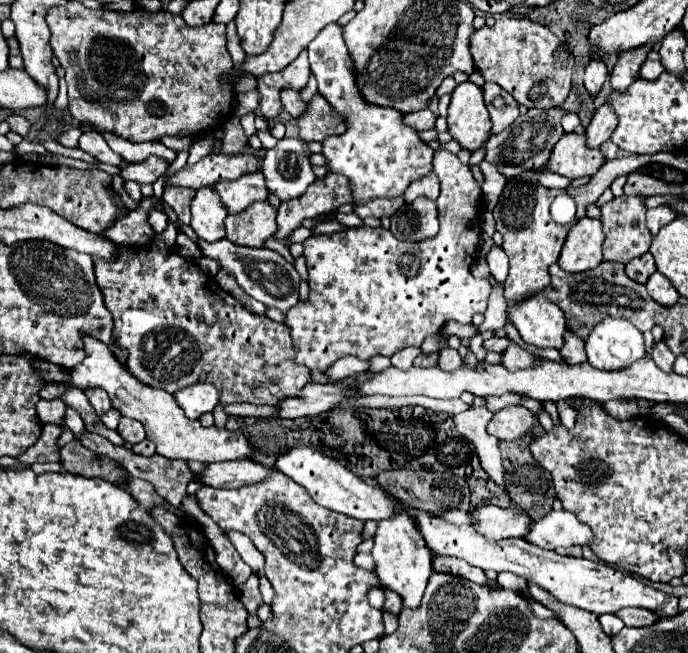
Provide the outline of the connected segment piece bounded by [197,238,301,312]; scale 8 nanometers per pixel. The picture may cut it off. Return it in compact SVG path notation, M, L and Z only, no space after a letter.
M197 238L197 246L201 248L203 256L213 258L221 264L221 270L225 270L229 276L237 280L237 284L255 300L263 302L267 308L277 308L281 312L291 310L299 302L299 274L293 264L289 264L279 252L269 248L243 248L239 244L233 244L231 240L223 238L217 242L205 242Z

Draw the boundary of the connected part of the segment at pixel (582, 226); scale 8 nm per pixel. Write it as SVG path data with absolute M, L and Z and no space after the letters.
M593 218L577 220L567 234L557 264L567 272L585 272L597 268L601 264L603 240L605 236L599 220Z

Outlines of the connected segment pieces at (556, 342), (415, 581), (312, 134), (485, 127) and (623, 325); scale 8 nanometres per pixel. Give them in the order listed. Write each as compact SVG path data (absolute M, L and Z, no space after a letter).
M541 292L511 306L507 318L517 326L523 342L537 348L563 348L565 344L565 316L557 304L547 300Z
M399 512L389 520L381 520L373 540L375 540L375 546L371 554L377 564L375 572L381 580L381 586L401 594L403 606L419 608L427 580L431 576L431 552L423 542L423 534L419 532L417 520L409 512Z
M319 94L311 98L311 102L307 104L307 110L297 118L297 126L301 130L299 136L305 142L311 142L311 140L321 142L325 136L339 134L345 128L335 108L331 108L331 104L327 104L327 100L323 100L323 96Z
M471 80L457 84L451 94L447 126L461 148L477 150L489 138L491 120L483 102L483 88Z
M619 318L601 320L585 340L589 364L599 370L623 370L645 356L643 334Z

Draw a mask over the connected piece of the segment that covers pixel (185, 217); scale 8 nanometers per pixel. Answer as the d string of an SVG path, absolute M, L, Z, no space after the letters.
M173 184L165 186L163 200L165 200L165 204L169 204L175 210L175 214L179 216L179 222L181 224L189 224L189 220L191 220L189 204L191 204L193 196L195 196L195 190L191 190L191 188L173 186Z

